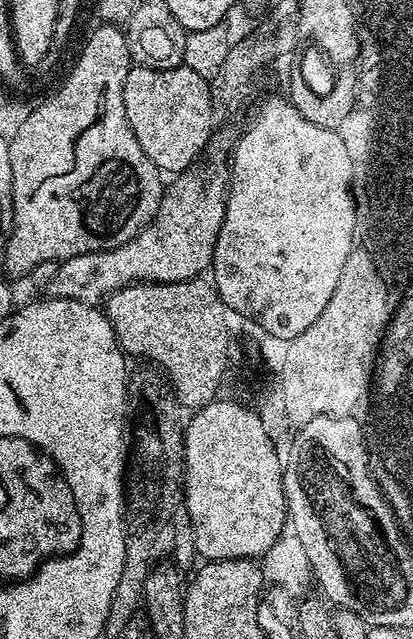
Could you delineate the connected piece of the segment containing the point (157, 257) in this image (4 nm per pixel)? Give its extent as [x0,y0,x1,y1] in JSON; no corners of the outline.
[49,138,233,307]

